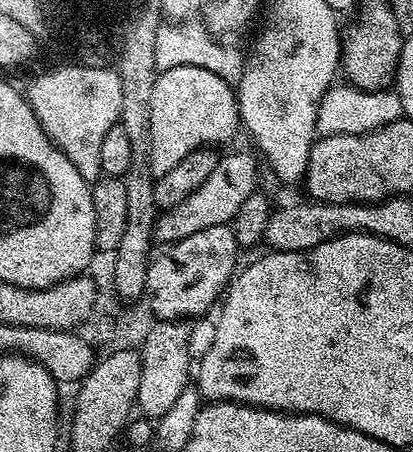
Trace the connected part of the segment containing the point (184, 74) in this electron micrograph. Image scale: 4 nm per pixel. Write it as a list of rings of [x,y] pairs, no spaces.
[[[174,67],[171,70],[161,71],[152,88],[150,114],[150,164],[153,173],[158,176],[168,172],[168,168],[180,164],[180,160],[184,160],[188,152],[205,147],[207,144],[218,144],[214,142],[226,142],[240,130],[238,99],[232,86],[215,72],[202,67]]]

